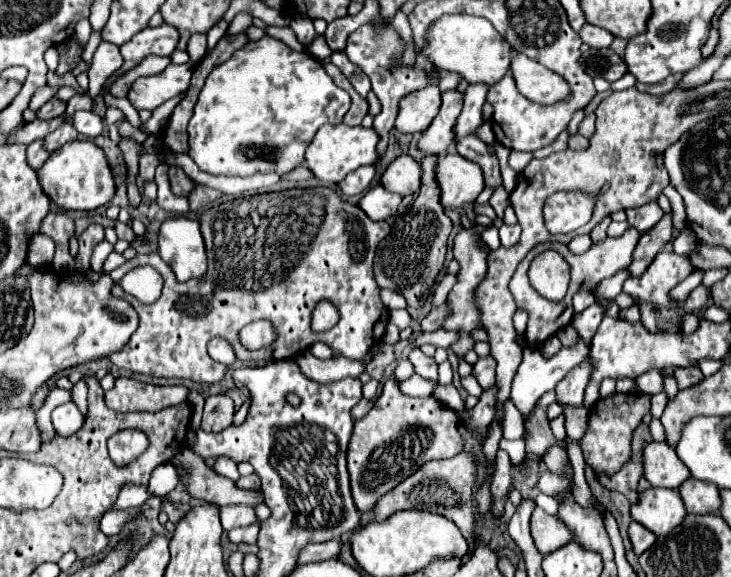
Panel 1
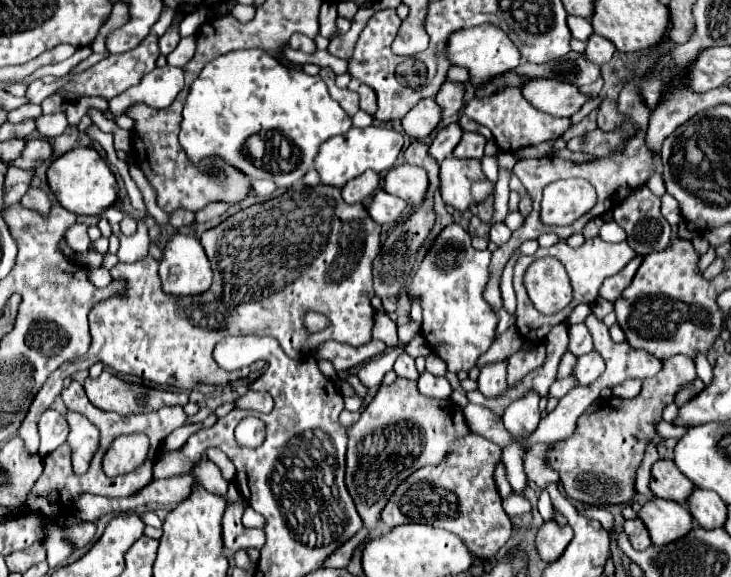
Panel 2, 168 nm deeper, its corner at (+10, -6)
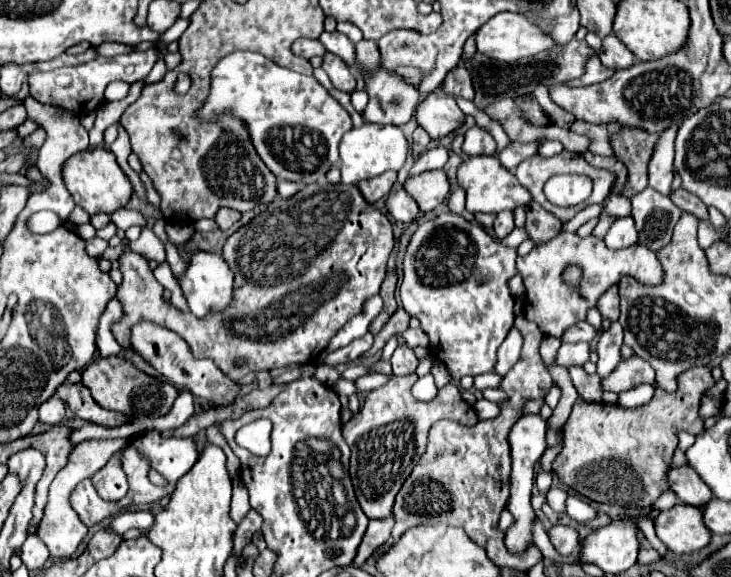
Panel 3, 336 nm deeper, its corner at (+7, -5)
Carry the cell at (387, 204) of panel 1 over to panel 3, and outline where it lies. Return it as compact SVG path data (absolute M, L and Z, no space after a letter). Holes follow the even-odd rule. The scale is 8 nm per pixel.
M397 190L387 196L387 212L397 222L413 222L419 214L419 206L405 190Z

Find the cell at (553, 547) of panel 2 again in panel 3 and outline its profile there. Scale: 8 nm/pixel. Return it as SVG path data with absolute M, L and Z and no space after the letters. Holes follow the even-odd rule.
M553 526L549 532L549 540L561 556L577 554L579 550L579 534L571 526Z

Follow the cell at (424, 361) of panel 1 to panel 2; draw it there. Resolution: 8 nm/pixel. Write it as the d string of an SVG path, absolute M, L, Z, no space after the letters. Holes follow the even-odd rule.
M400 355L394 363L394 371L396 371L398 377L406 377L406 379L412 379L412 381L418 379L418 371L416 371L414 359L410 355Z

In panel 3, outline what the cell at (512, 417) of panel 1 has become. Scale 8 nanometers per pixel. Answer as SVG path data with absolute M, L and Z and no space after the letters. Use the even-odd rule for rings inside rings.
M577 342L577 344L561 344L555 362L563 366L583 366L589 360L589 344Z

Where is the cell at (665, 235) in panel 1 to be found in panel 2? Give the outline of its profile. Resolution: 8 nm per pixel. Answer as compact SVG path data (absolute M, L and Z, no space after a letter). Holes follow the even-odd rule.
M634 257L620 273L608 277L608 279L602 283L602 287L600 287L600 297L604 297L604 299L608 299L610 303L614 303L614 301L618 299L618 295L622 295L622 291L624 291L624 289L628 287L628 283L632 281L632 277L634 277L636 269L640 267L640 263L642 263L642 257Z

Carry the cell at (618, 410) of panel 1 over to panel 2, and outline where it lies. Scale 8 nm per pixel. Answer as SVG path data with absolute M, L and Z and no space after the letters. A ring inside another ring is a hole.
M674 355L670 359L664 361L664 367L658 375L644 379L642 385L642 393L634 399L618 399L618 397L602 397L596 399L580 417L578 417L578 425L572 437L564 439L562 443L558 443L550 453L548 453L548 463L554 471L558 471L560 475L560 485L564 487L566 495L588 503L588 505L596 505L596 507L604 507L604 505L616 505L616 503L632 503L634 495L636 495L636 487L634 487L634 479L636 479L636 471L644 459L646 453L646 445L654 443L656 447L664 441L658 433L656 433L656 421L662 419L662 411L674 403L678 391L696 379L696 367L694 361L688 359L686 355Z

